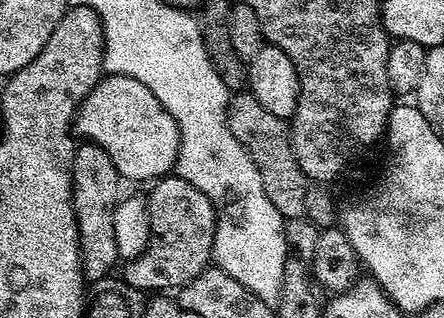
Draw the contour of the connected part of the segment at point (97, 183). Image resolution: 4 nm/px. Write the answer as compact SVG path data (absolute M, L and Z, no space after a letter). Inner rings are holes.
M82 142L74 149L74 165L70 171L74 179L74 217L78 223L78 247L80 265L85 279L97 282L120 257L116 250L116 226L114 225L114 206L119 199L120 177L112 158L100 146Z

